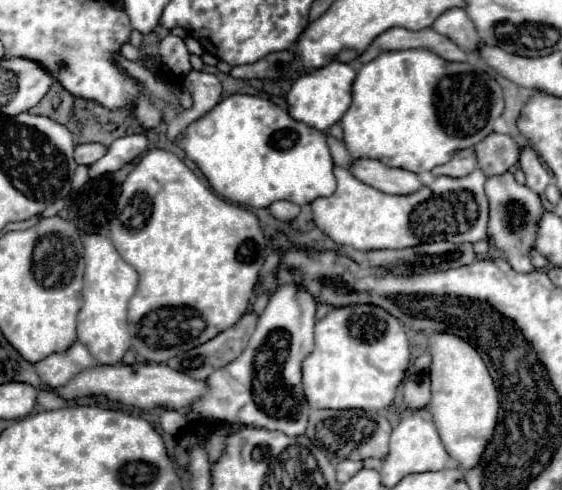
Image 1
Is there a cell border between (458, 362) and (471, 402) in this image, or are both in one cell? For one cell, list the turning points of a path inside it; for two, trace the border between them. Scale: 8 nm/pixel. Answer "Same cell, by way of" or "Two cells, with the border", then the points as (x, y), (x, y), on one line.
Same cell, by way of (465, 382)

